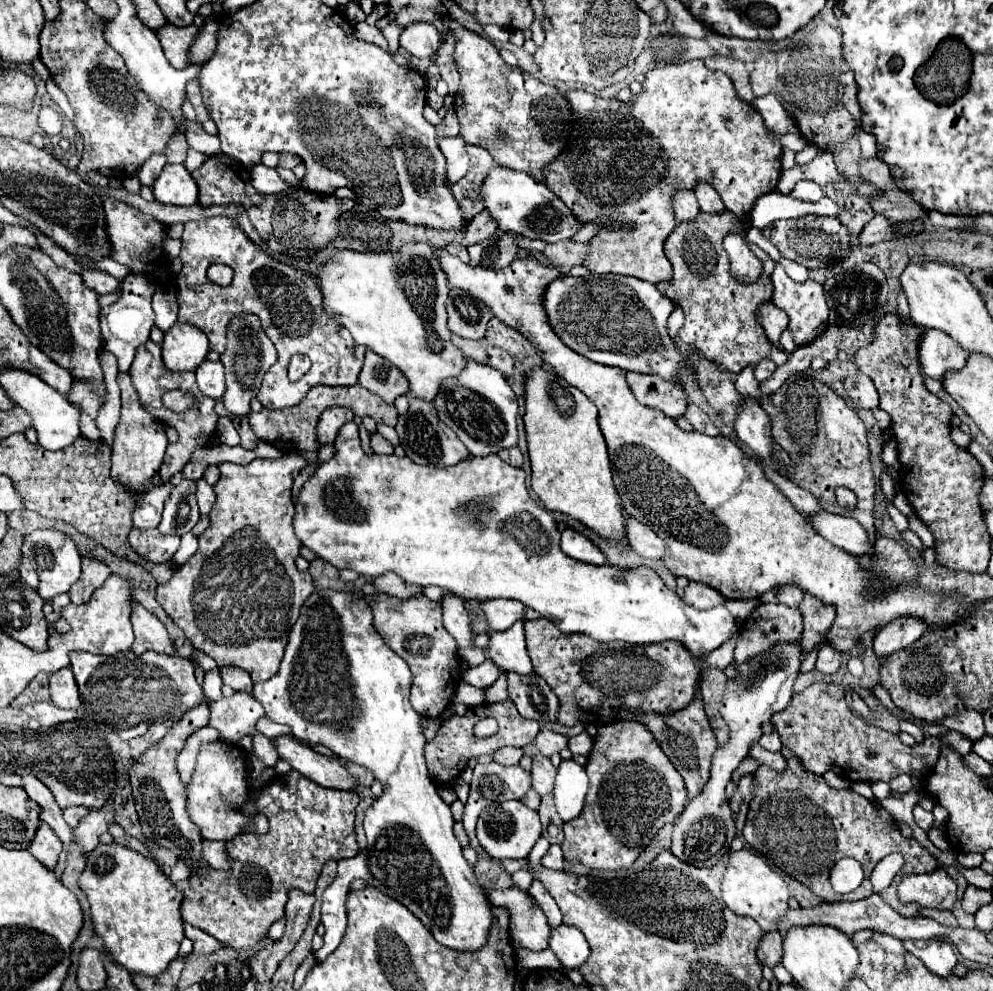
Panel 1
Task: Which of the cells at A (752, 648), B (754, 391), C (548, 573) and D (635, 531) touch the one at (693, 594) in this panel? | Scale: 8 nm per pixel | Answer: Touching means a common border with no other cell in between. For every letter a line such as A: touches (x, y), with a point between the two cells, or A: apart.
A: apart
B: apart
C: touches (695, 608)
D: apart

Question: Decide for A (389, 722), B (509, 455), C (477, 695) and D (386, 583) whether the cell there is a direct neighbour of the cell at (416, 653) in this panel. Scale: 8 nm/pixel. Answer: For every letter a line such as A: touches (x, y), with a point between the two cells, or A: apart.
A: touches (396, 654)
B: apart
C: touches (456, 691)
D: touches (398, 597)

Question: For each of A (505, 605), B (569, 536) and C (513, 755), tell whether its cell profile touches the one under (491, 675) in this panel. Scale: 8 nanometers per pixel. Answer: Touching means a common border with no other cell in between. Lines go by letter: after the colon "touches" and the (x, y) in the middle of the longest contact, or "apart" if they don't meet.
A: apart
B: apart
C: apart

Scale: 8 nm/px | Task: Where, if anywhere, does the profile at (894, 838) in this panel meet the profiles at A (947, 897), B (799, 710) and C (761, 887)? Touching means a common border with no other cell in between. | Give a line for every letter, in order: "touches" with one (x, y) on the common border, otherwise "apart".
A: touches (919, 873)
B: touches (800, 761)
C: touches (766, 858)

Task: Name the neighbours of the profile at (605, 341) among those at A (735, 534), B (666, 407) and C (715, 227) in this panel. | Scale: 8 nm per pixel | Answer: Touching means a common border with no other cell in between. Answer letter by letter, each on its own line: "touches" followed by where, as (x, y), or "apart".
A: touches (560, 338)
B: touches (655, 374)
C: touches (670, 299)

